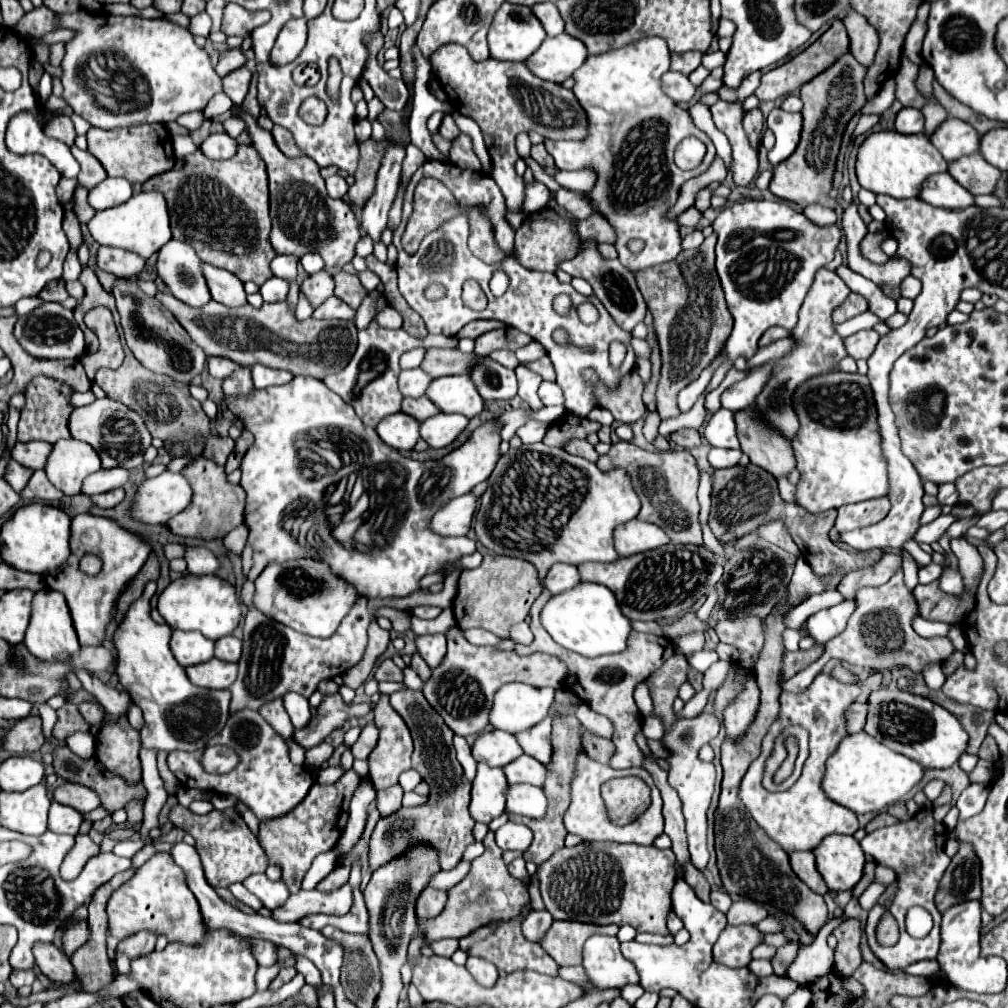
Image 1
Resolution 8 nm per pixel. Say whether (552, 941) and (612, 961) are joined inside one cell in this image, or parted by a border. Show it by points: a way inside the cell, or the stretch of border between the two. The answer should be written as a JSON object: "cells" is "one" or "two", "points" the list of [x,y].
{"cells":"two","points":[[584,965],[583,946],[586,942],[586,939],[589,939],[592,935],[597,934],[616,936]]}

